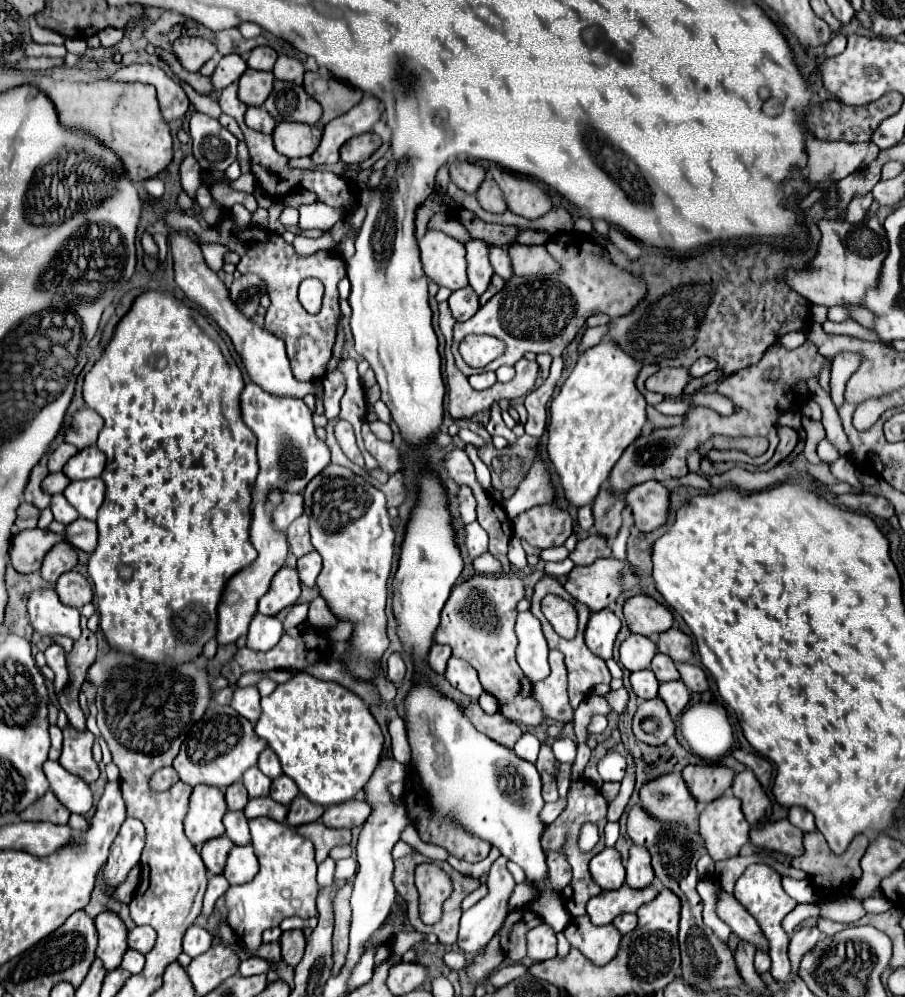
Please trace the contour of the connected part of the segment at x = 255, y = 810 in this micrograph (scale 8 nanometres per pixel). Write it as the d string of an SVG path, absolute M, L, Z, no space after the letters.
M256 797L256 799L250 799L248 805L244 807L244 813L248 819L254 819L254 817L270 817L274 821L286 821L286 813L288 813L288 807L272 801L272 797Z

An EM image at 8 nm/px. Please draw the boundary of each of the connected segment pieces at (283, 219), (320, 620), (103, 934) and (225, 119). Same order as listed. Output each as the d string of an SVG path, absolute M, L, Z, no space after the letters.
M285 207L282 211L279 221L287 227L295 226L299 222L299 212L293 207Z
M316 597L312 603L310 603L310 611L308 611L308 623L312 627L318 627L318 629L328 629L328 627L334 627L338 623L338 619L334 619L334 615L330 613L326 601L322 597Z
M102 911L94 921L96 921L98 937L100 937L96 957L102 959L102 963L108 971L112 971L120 965L122 955L128 949L128 943L126 943L128 929L122 923L122 919L118 917L118 913L114 913L114 911Z
M220 115L220 123L222 123L222 127L224 127L224 129L228 129L228 131L238 139L238 141L244 141L242 131L240 131L238 123L236 123L232 117L228 117L228 115Z

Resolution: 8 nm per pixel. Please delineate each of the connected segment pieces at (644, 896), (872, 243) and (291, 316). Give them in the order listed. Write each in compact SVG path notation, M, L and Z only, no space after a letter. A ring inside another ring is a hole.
M626 883L616 891L602 891L600 895L588 901L586 913L590 915L594 925L608 925L614 917L624 913L636 913L636 909L658 895L656 885L648 885L644 889L632 889Z
M876 215L876 221L878 221L878 229L868 227L868 223L864 223L864 221L858 225L852 225L852 223L822 219L818 223L818 227L822 231L822 241L818 247L818 255L814 257L814 261L810 265L810 273L790 271L786 275L788 285L792 285L792 289L800 291L804 297L808 297L808 301L812 301L816 305L864 307L866 291L878 285L882 263L888 255L888 237L886 237L886 231L884 231L878 215ZM838 223L842 223L840 231L838 231Z
M180 209L170 211L166 215L166 223L180 231L184 231L184 229L192 231L200 243L218 243L218 245L224 245L224 223L234 223L236 233L230 237L226 247L240 255L240 263L238 263L240 273L256 273L264 279L264 283L268 287L270 301L272 301L268 307L268 313L266 313L264 327L268 331L272 331L274 335L278 335L280 339L284 339L294 377L298 381L318 381L326 375L326 365L332 357L332 345L334 345L334 337L336 337L336 317L340 315L338 281L346 277L346 261L342 257L338 257L332 251L316 251L312 255L302 257L294 251L292 245L288 245L280 235L276 235L272 231L266 231L266 229L260 229L254 225L238 227L236 221L230 217L228 209L224 209L224 217L220 219L220 223L216 227L208 227L208 229L202 229L196 217L190 217ZM306 277L318 277L326 287L322 311L318 315L306 313L298 301L298 285Z

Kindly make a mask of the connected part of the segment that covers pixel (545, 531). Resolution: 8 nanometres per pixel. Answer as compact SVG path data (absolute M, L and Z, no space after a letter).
M538 505L520 513L512 527L518 539L534 547L558 547L572 535L572 517L554 505Z

